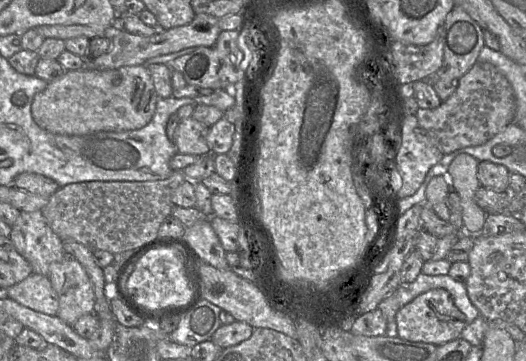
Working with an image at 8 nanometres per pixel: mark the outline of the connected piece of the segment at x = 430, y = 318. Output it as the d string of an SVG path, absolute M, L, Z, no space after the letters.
M442 288L431 289L401 307L395 316L396 334L412 342L442 345L461 336L467 325L466 316L456 307L449 292Z

